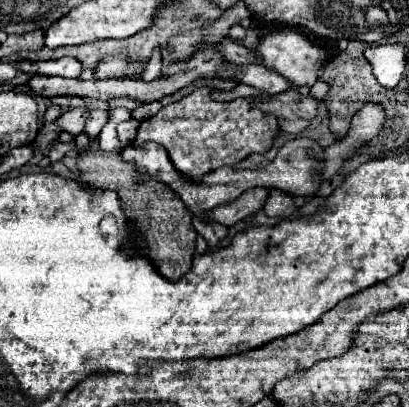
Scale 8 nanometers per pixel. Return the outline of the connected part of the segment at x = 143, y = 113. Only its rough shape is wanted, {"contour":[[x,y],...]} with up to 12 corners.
{"contour":[[159,101],[142,104],[131,112],[132,118],[142,122],[157,114]]}

